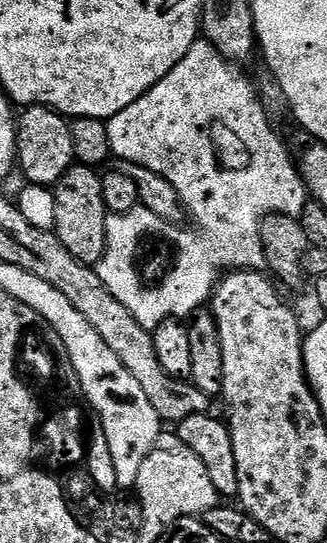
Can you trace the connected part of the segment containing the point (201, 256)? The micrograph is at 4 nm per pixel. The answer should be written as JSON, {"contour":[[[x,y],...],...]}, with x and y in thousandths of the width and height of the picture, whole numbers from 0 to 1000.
{"contour":[[[621,70],[606,72],[593,77],[593,85],[581,85],[581,92],[569,92],[569,107],[557,107],[557,114],[544,114],[544,122],[532,122],[532,129],[520,129],[520,136],[508,136],[508,144],[495,144],[495,151],[474,155],[446,173],[434,173],[434,180],[398,188],[398,195],[385,195],[385,203],[349,210],[339,221],[327,223],[343,287],[352,293],[367,293],[367,298],[446,306],[459,313],[471,313],[471,320],[495,320],[495,328],[508,328],[508,335],[520,335],[520,343],[532,343],[532,350],[544,350],[550,370],[563,376],[566,392],[581,400],[581,405],[599,411],[599,420],[557,429],[541,438],[538,481],[529,486],[523,481],[520,492],[498,503],[495,514],[502,517],[480,530],[453,532],[440,525],[437,512],[428,510],[428,494],[416,488],[416,470],[425,468],[428,448],[450,438],[453,427],[477,427],[486,420],[495,420],[495,407],[471,394],[459,394],[459,387],[446,387],[437,379],[419,379],[410,387],[385,387],[382,390],[346,390],[324,401],[324,460],[312,468],[300,488],[306,510],[312,519],[324,519],[324,534],[336,534],[336,541],[349,541],[349,549],[361,549],[361,556],[373,556],[373,564],[385,564],[385,571],[398,571],[398,578],[410,578],[410,589],[437,604],[462,608],[511,589],[569,589],[593,582],[645,551],[657,529],[682,514],[691,497],[804,495],[813,483],[801,460],[795,411],[829,390],[911,394],[942,378],[948,366],[942,346],[930,341],[930,330],[917,326],[908,297],[899,293],[896,282],[893,287],[881,282],[865,254],[844,245],[844,236],[832,230],[832,221],[820,215],[820,206],[807,201],[807,192],[795,186],[795,177],[783,171],[768,144],[734,125],[743,123],[731,116],[688,110],[679,98],[642,76]]]}

